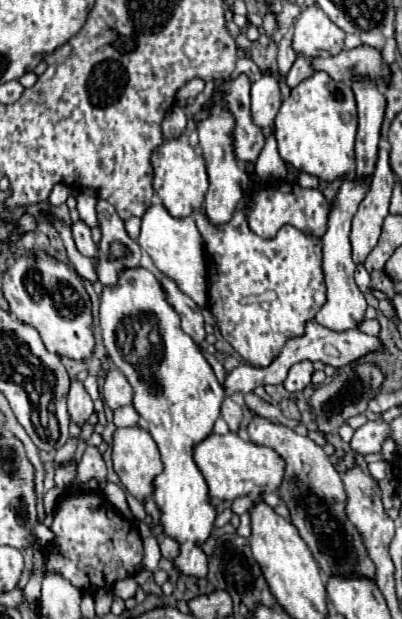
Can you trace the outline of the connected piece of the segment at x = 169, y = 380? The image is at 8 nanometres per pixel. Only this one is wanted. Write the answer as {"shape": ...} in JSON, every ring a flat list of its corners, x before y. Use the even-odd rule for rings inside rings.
{"shape":[[138,267,124,271,118,279,118,287,102,291,100,299,100,327,104,337,104,347,114,361,114,365,124,373,128,383,134,389,134,409,148,423,148,433,158,445,162,455,164,471,154,479,154,501,160,509,160,525,164,535,178,541,180,553,174,557,172,565,178,573,188,577,206,577,208,575,208,557,202,551,202,545,214,531,216,521,216,505,210,499,208,485,198,465,194,463,194,447,212,435,212,427,220,417,220,405,224,399,224,389,216,381,216,375,208,361,204,359,200,347,186,335,180,327,178,313,168,305,164,291,160,289,156,277]]}

